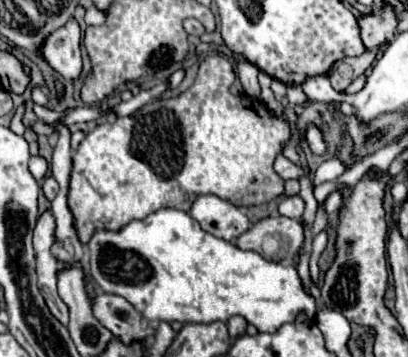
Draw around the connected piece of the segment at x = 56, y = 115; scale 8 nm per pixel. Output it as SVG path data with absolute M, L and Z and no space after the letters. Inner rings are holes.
M34 104L33 111L39 120L42 120L45 123L50 124L50 123L56 122L60 118L65 117L72 110L66 109L65 111L59 112L59 111L55 111L55 110L49 110L45 107Z

